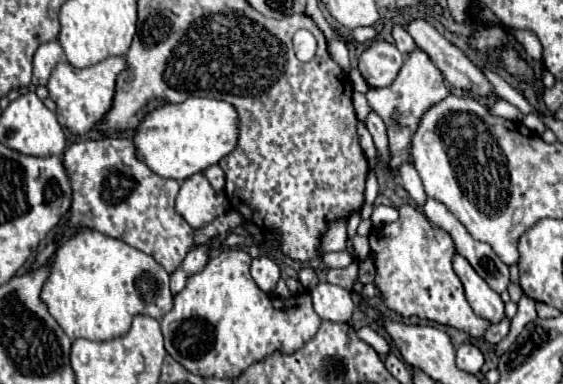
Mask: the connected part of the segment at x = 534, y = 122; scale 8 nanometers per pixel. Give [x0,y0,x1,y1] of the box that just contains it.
[522,115,546,134]

